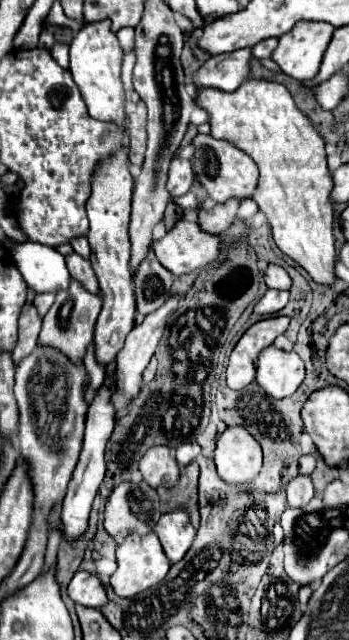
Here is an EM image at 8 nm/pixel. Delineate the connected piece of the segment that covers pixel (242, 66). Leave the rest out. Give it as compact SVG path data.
M251 49L213 55L195 73L193 83L197 89L213 87L231 93L249 77L249 61L251 61Z

